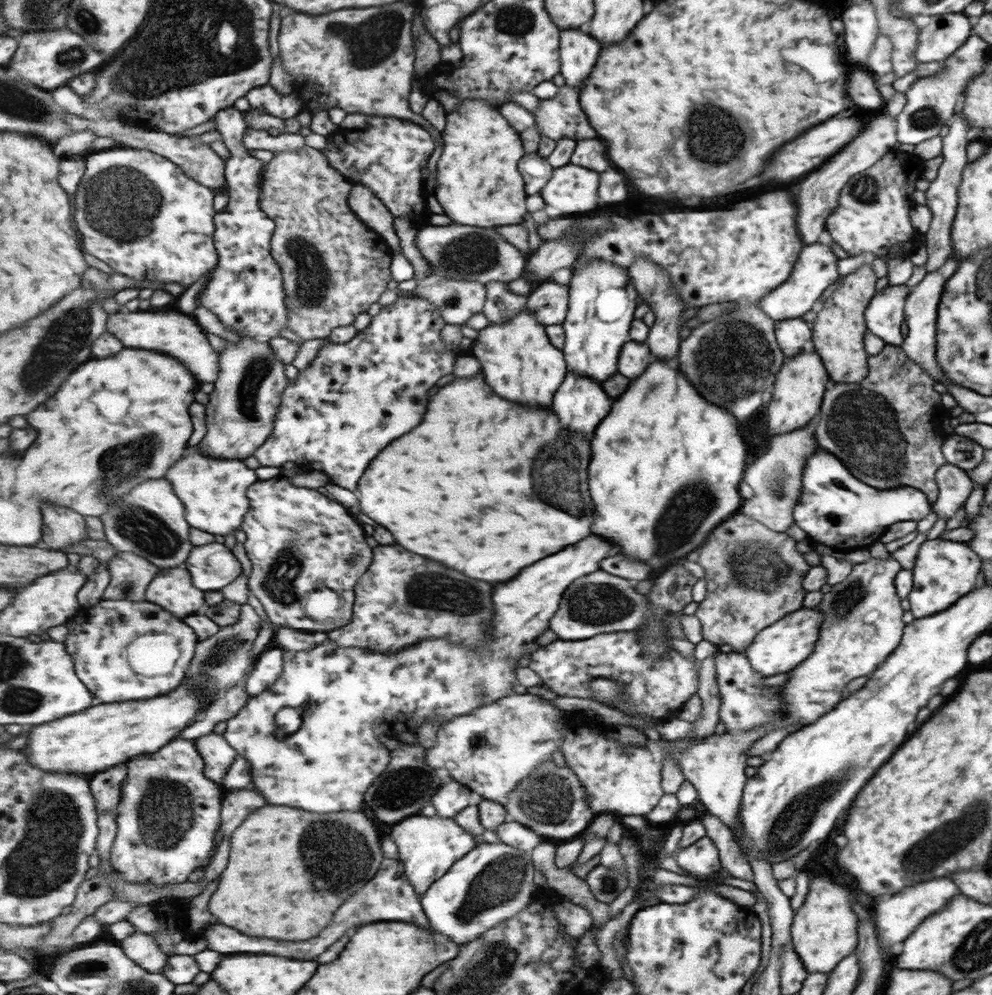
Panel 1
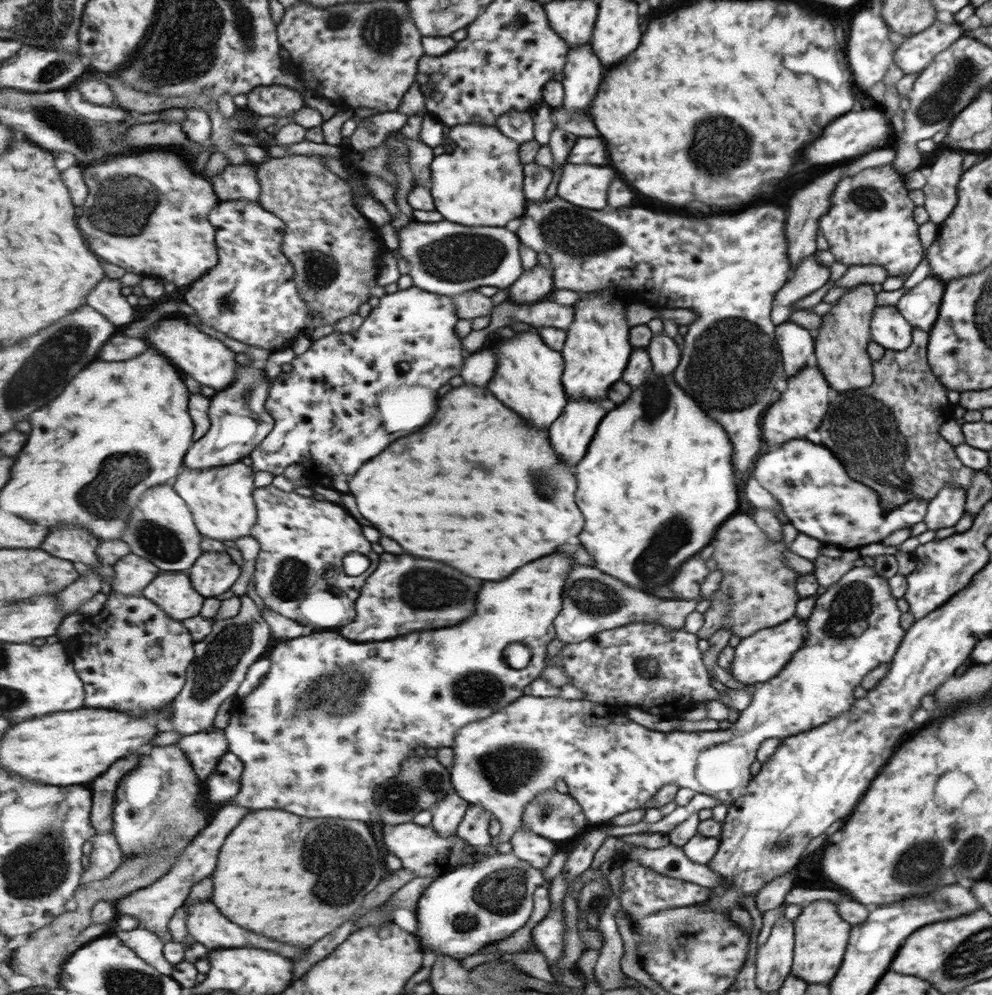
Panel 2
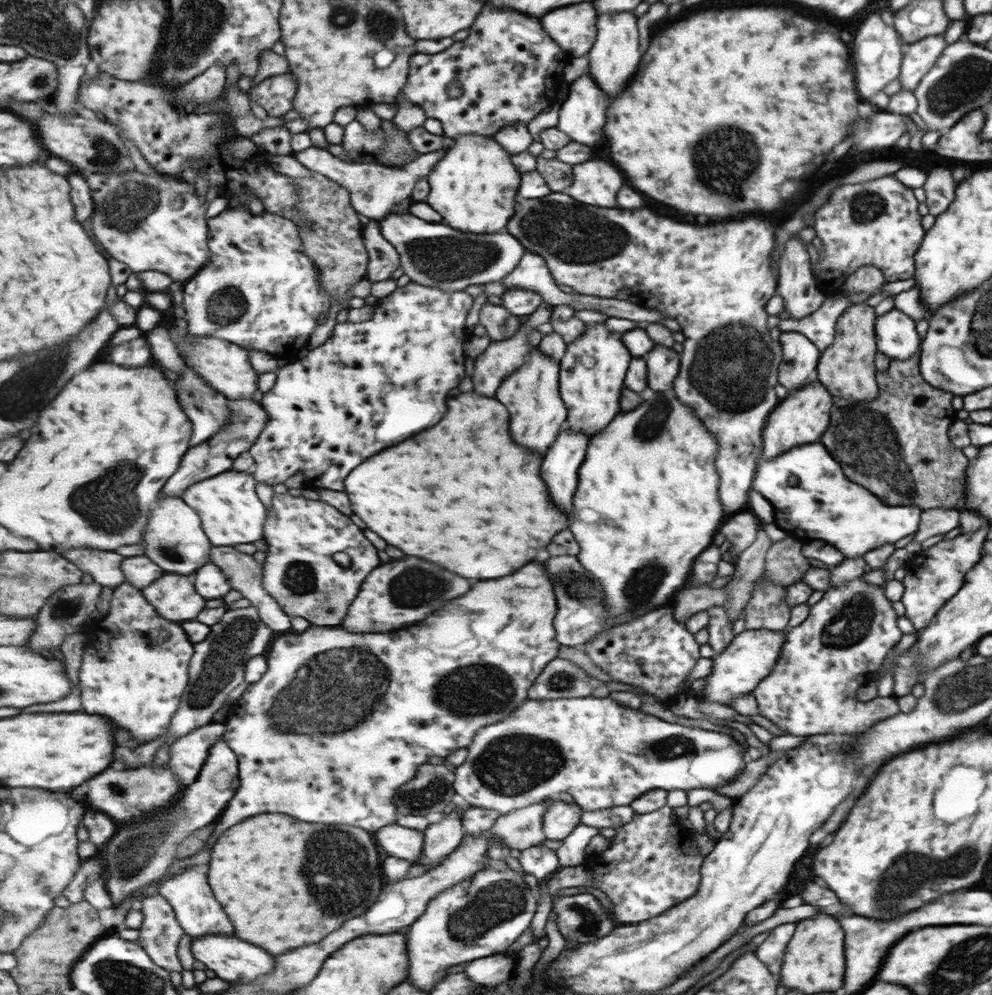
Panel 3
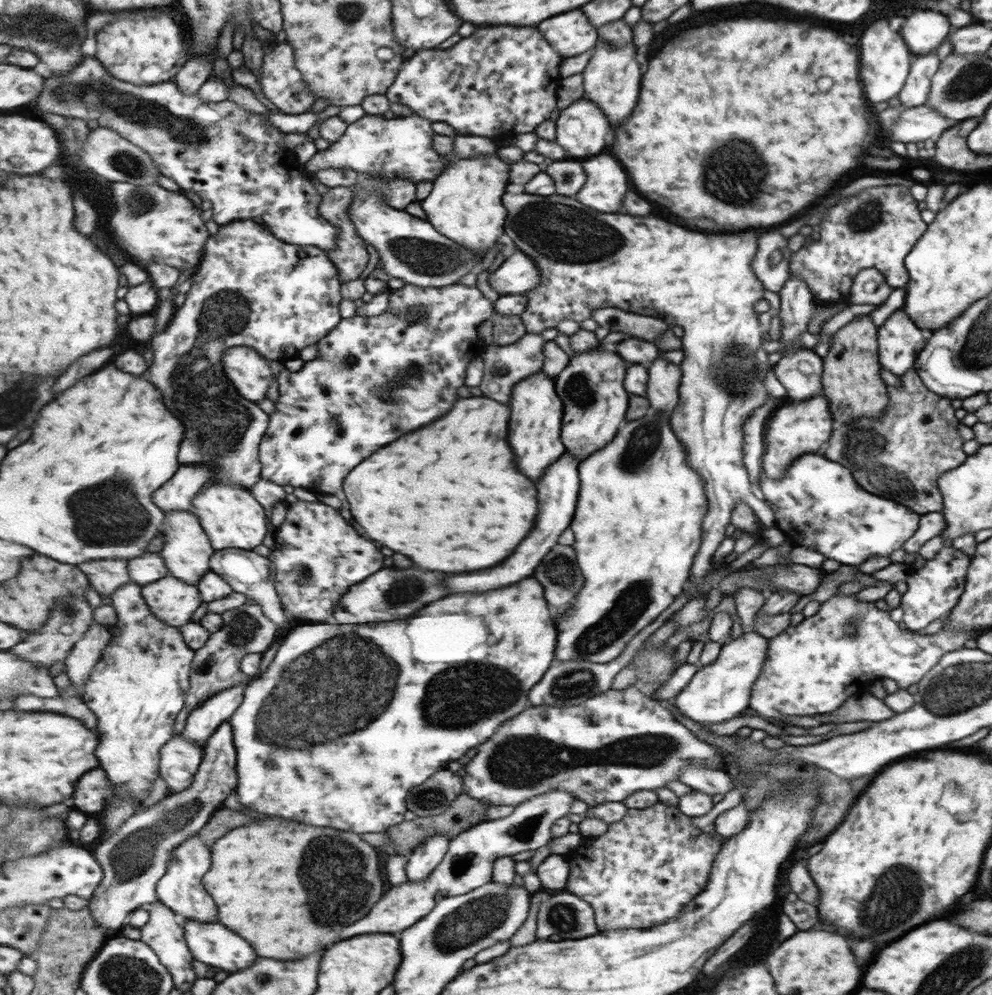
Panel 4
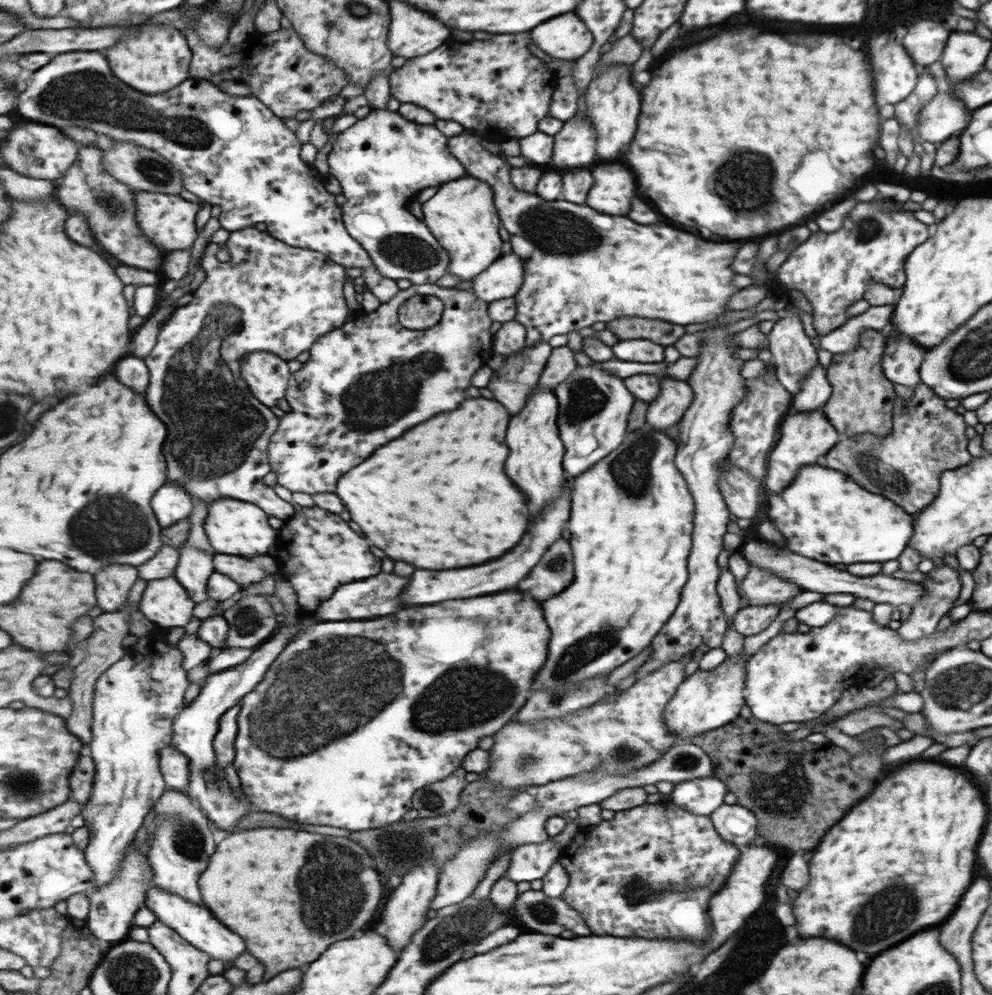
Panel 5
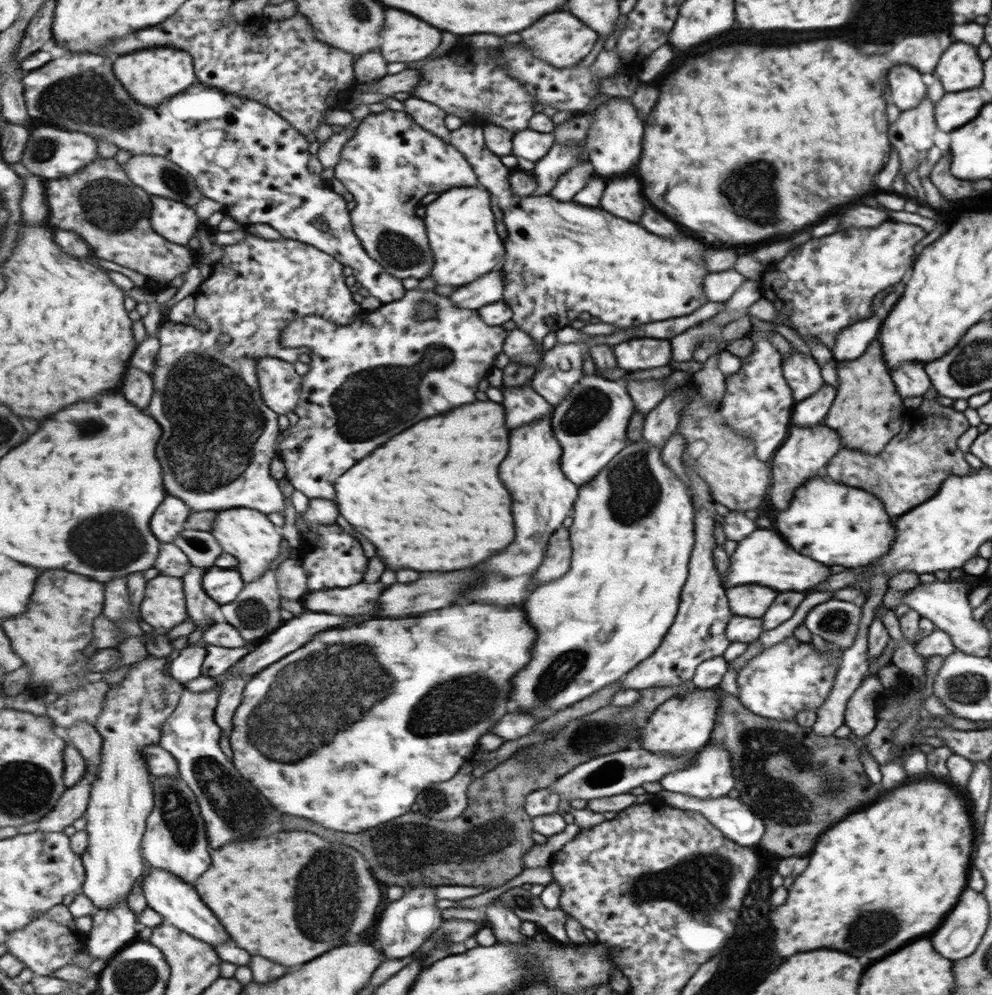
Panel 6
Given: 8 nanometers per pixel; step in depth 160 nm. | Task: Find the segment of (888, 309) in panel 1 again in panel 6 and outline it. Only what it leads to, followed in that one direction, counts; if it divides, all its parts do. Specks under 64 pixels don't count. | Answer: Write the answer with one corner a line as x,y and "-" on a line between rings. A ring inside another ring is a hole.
907,363
894,369
889,368
889,376
899,396
921,396
931,383
921,363

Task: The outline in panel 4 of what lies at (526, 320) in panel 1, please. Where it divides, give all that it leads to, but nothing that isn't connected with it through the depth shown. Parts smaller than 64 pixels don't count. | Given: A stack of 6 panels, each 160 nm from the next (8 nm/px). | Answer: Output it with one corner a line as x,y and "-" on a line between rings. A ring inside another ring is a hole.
543,371
519,380
512,392
511,444
515,448
515,454
519,456
517,464
521,472
531,480
537,480
568,451
562,439
566,408
557,391
556,380

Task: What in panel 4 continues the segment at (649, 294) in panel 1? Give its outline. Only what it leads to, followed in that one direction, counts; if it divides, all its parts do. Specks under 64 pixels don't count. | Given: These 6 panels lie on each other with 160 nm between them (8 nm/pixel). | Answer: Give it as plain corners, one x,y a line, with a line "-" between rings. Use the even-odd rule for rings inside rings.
655,358
649,366
649,380
647,380
647,398
653,408
671,410
678,404
677,386
680,386
679,368
669,364
663,358

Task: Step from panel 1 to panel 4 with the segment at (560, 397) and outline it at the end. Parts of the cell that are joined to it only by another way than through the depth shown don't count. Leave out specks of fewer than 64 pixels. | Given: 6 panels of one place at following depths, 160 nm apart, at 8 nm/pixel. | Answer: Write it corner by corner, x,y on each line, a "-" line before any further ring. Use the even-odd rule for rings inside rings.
569,451
561,456
557,463
553,464
543,480
539,480
539,504
541,504
541,514
539,514
539,524
535,526
535,532
523,544
517,548
515,556
507,560
507,564
501,564
499,568
489,568
487,572
471,572
471,574
453,574
451,578
445,580
445,586
451,586
453,594
459,592
485,592
485,590
495,590
503,588
509,584
515,584
519,580
525,580
527,576
533,576
541,560
553,550
553,546
559,542
561,534
574,522
578,508
579,492
581,491
581,477
579,476
579,459

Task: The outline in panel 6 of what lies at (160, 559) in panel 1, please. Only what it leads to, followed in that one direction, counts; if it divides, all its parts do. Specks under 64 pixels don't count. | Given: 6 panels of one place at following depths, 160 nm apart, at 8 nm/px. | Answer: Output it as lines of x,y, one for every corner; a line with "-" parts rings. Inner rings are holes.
192,565
192,569
183,578
183,582
187,584
186,603
189,616
195,626
201,627
204,631
212,624
226,621
219,603
213,600
203,588
203,576
205,574
207,574
207,568

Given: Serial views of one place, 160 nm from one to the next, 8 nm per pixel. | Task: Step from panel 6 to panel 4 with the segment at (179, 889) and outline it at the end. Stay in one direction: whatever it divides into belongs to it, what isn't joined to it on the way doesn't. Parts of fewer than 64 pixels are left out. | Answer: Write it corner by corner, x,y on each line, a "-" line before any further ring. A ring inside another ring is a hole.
182,919
194,958
208,967
239,972
257,962
255,948
223,924

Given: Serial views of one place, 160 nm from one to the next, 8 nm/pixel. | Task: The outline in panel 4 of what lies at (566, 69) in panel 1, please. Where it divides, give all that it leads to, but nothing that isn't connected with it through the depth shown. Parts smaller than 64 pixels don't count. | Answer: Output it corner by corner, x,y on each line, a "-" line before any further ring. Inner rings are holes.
585,97
561,110
556,125
556,142
568,150
570,160
583,161
607,150
605,134
609,124
606,116

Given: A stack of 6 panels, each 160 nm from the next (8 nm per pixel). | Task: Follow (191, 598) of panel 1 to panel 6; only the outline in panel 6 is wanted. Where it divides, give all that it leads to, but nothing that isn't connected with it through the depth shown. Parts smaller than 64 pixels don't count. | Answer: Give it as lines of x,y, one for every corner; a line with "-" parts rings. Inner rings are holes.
160,574
148,582
141,618
154,628
154,634
165,635
190,617
183,580

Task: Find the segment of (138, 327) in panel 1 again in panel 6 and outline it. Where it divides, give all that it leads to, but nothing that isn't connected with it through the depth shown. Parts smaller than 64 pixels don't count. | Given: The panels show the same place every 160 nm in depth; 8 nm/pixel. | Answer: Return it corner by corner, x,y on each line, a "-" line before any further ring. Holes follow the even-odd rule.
267,357
258,360
258,377
263,400
279,414
297,412
299,399
302,398
302,376
295,372
293,363
277,357

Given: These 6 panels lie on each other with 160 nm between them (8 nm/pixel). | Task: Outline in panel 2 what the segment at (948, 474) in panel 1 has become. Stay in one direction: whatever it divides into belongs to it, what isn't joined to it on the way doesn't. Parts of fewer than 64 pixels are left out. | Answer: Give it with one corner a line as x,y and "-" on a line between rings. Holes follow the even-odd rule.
953,483
946,485
938,492
938,495
928,500
929,506
926,508
926,516
922,520
926,524
926,530
936,531
939,528
949,528
965,513
966,490

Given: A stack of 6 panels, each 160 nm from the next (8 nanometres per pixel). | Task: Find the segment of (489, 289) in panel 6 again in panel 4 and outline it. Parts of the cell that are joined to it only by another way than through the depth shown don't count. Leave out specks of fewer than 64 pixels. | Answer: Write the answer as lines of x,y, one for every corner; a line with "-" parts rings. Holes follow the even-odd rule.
516,250
509,258
502,260
499,267
489,276
488,282
491,288
502,295
523,295
537,288
541,283
541,270
536,260
526,252

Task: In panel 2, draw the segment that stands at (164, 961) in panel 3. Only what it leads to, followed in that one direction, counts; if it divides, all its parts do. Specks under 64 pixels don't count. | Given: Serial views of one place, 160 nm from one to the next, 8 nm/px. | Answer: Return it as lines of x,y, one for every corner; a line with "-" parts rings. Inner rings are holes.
237,804
223,806
217,814
211,826
207,827
195,841
193,841
182,853
179,861
169,872
155,881
152,885
143,886
130,891
123,899
116,902
119,917
122,915
134,916
142,922
141,926
152,930
164,941
172,941
169,933
169,922
175,916
191,894
192,888
206,879
217,866
219,852
227,840
227,836
241,824
241,820
249,814
247,808
241,808

